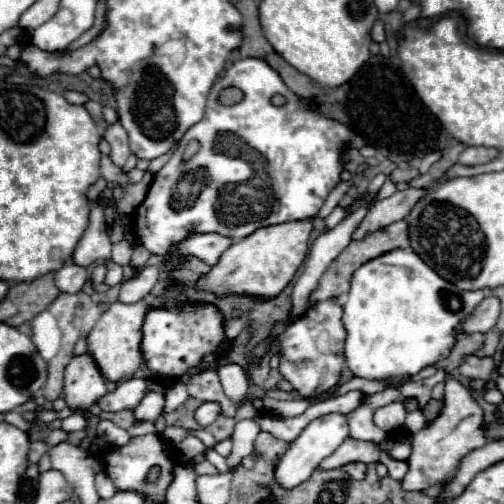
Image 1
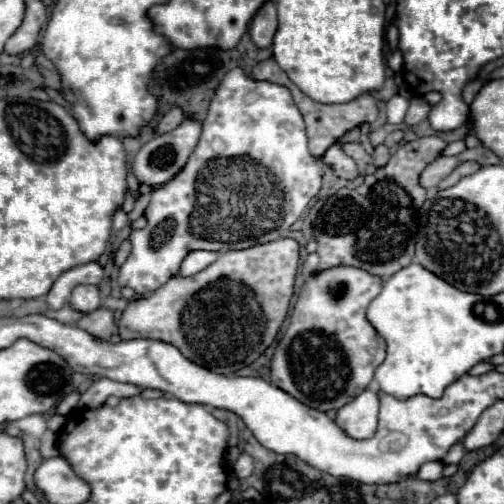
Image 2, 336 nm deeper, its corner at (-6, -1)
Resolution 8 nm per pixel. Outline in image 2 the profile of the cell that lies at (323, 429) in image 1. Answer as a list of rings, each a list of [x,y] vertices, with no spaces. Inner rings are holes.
[[[363,390],[363,394],[355,396],[347,406],[337,410],[335,424],[351,438],[365,440],[371,438],[377,430],[377,414],[379,414],[379,396],[375,390]]]

